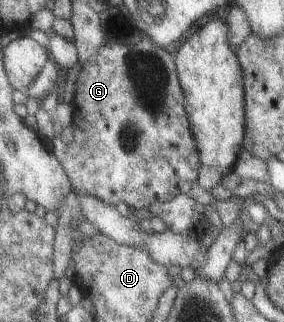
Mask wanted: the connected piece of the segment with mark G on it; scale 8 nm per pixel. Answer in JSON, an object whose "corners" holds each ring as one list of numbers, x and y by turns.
{"corners":[[145,38,145,40,141,40,141,42,130,45,116,44,113,40,107,40,99,49,95,62,81,66,81,70,75,80,75,86,76,91,73,101,71,102,73,106,71,126,75,131,75,136,72,142,67,146,60,145,57,142,54,149,54,153,58,156,59,162,62,162,65,174,67,174,71,181,71,190,79,195,88,195,89,197,98,198,105,202,105,204,110,204,111,206,124,202,130,209,149,209,150,206,157,201,167,202,170,198,178,194,186,194,191,186,197,183,196,176,201,166,198,161,196,144,193,140,193,132,190,130,189,117,186,114,185,100,182,98,182,89,178,82,174,56,171,54,170,49,160,47,156,42,153,42,151,38]]}

